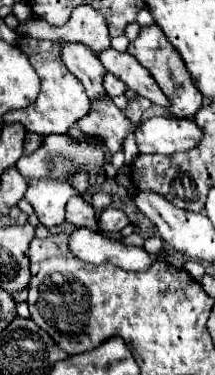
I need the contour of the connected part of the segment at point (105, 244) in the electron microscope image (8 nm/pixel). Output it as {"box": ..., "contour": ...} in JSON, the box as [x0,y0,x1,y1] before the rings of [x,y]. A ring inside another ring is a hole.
{"box":[69,228,167,270],"contour":[[[75,228],[69,236],[69,250],[75,258],[89,262],[89,264],[115,264],[123,270],[147,270],[151,262],[165,260],[167,252],[161,252],[159,256],[147,254],[143,248],[127,246],[121,240],[107,238],[99,232],[93,232],[89,228]]]}

